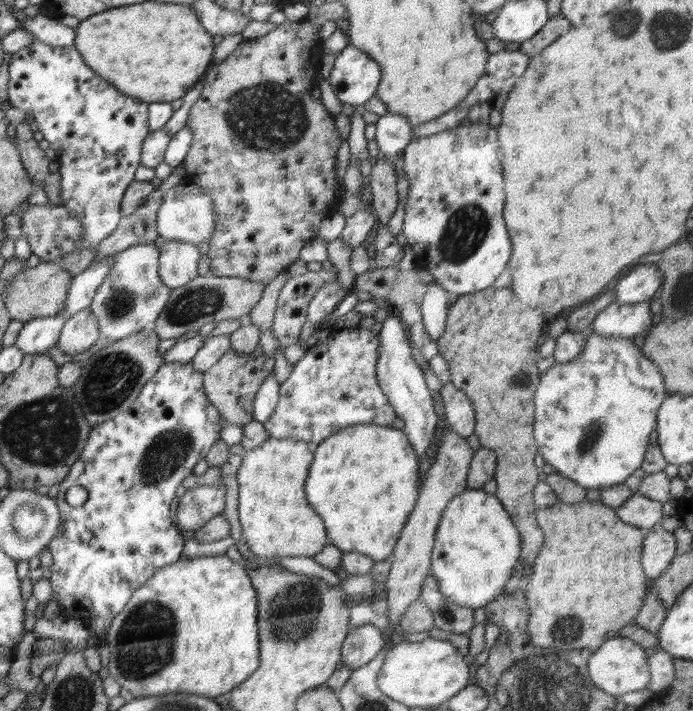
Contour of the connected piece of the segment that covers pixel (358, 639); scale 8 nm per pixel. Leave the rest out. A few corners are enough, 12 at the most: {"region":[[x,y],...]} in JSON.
{"region":[[374,624],[352,627],[341,648],[351,670],[385,647]]}

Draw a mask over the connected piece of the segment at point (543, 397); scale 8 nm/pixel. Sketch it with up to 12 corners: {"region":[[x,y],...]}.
{"region":[[592,331],[540,375],[533,437],[586,489],[644,462],[667,395],[632,339]]}

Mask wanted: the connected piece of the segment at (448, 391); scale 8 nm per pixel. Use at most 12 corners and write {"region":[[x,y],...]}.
{"region":[[450,382],[440,396],[450,428],[465,439],[475,434],[475,410]]}

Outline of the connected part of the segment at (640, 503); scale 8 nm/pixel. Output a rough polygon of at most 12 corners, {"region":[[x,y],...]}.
{"region":[[633,493],[615,512],[622,522],[651,530],[663,503]]}

